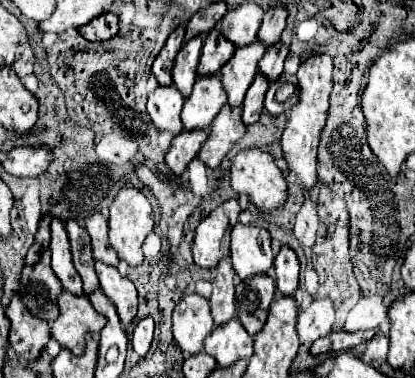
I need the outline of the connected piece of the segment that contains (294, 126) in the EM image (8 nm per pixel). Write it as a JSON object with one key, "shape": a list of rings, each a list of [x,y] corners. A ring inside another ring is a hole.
{"shape":[[[317,53],[317,55],[307,57],[305,61],[301,61],[301,67],[297,71],[299,105],[295,105],[291,109],[291,117],[289,117],[287,127],[283,131],[283,137],[281,137],[285,161],[289,163],[289,169],[297,173],[303,189],[311,189],[317,183],[317,173],[315,173],[317,145],[319,145],[319,137],[321,137],[321,131],[327,121],[327,111],[329,111],[329,95],[333,89],[331,73],[333,73],[333,59],[329,55]]]}

